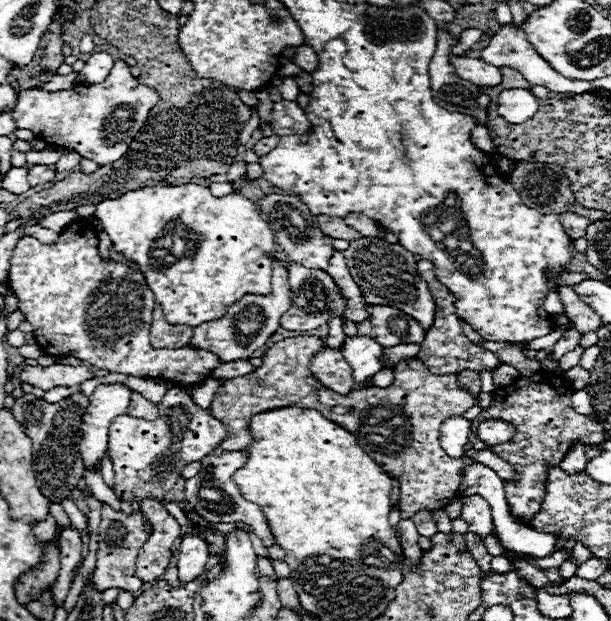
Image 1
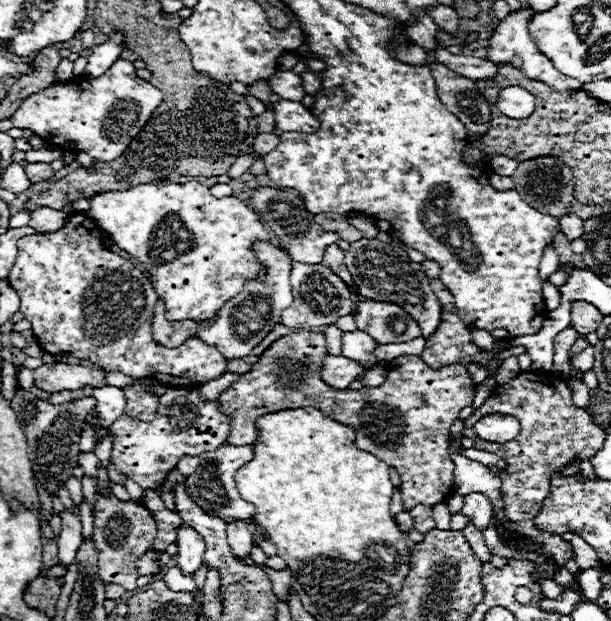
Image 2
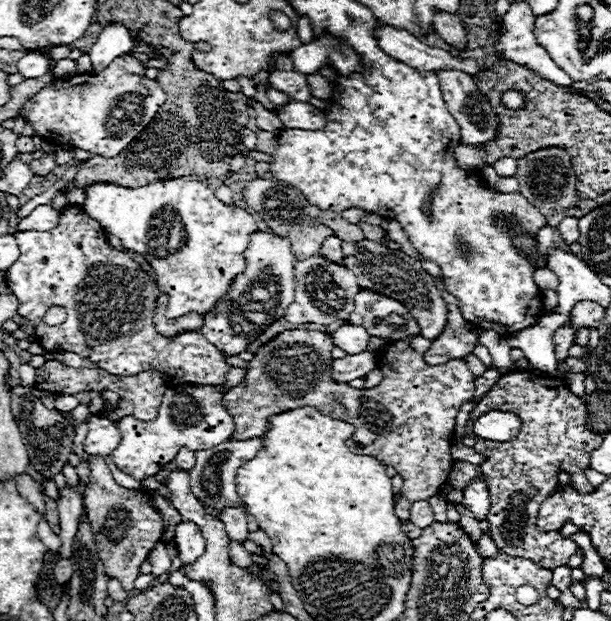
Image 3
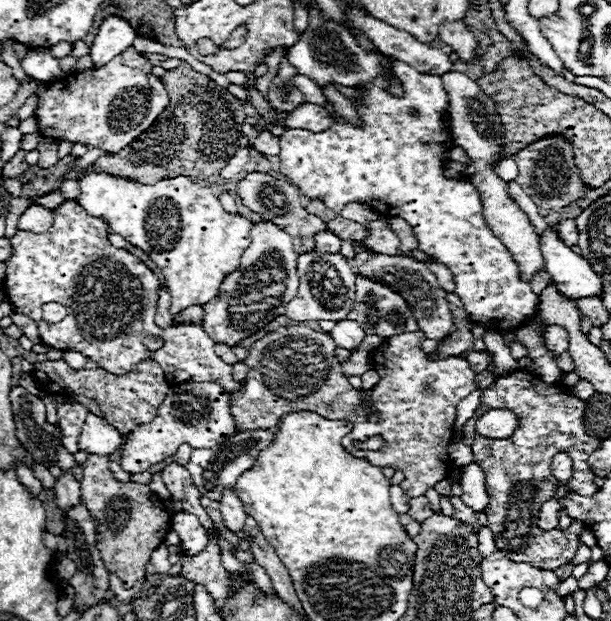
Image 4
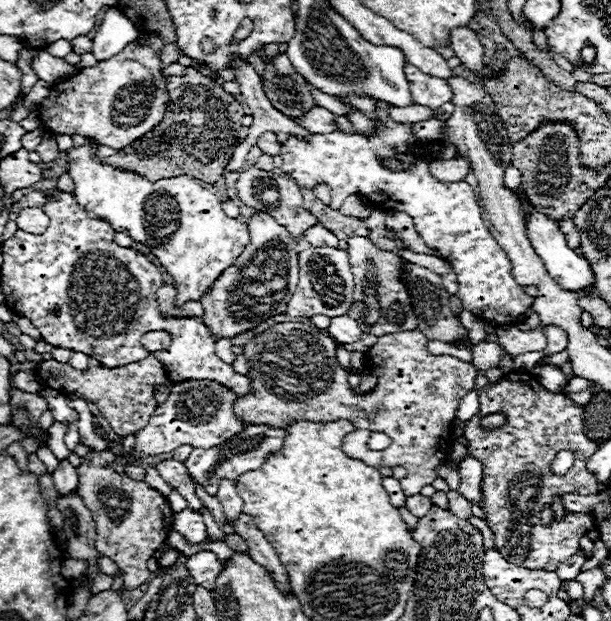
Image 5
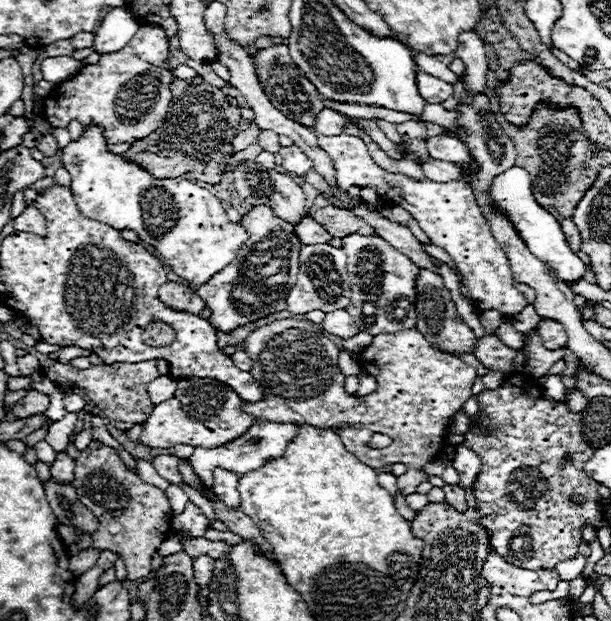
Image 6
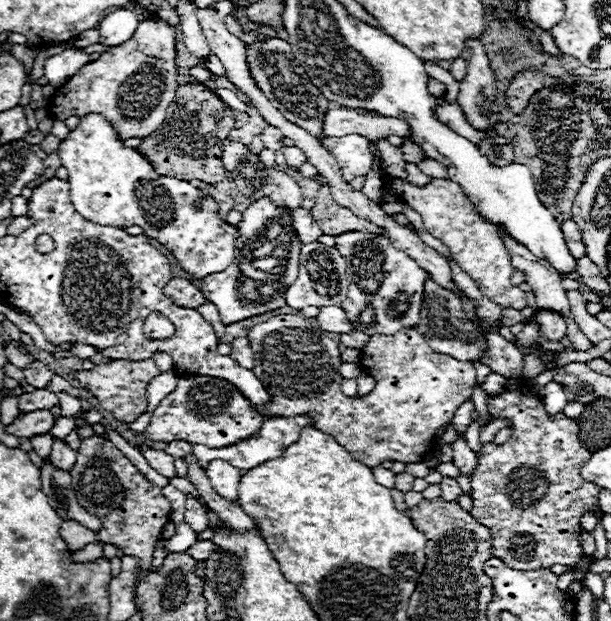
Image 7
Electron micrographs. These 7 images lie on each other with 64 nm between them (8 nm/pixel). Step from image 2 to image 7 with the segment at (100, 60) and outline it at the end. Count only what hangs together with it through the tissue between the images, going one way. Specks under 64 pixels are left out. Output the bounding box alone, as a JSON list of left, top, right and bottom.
[98,8,138,46]

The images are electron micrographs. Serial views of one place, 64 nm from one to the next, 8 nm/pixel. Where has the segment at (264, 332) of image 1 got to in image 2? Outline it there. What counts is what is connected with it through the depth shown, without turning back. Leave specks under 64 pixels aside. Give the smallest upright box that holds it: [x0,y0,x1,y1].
[196,244,294,360]

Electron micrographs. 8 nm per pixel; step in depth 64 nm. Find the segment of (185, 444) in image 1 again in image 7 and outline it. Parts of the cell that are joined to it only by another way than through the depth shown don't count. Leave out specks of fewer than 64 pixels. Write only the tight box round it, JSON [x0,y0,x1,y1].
[144,376,264,448]

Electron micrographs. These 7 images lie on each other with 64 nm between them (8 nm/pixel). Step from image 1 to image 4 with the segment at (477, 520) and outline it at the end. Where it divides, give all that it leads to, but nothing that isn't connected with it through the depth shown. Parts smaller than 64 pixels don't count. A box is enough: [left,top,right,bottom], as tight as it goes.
[462,464,490,512]

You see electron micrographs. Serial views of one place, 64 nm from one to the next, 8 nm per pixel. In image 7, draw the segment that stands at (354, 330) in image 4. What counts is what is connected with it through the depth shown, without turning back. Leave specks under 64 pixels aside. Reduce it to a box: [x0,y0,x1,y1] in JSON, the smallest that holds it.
[318,306,352,334]

